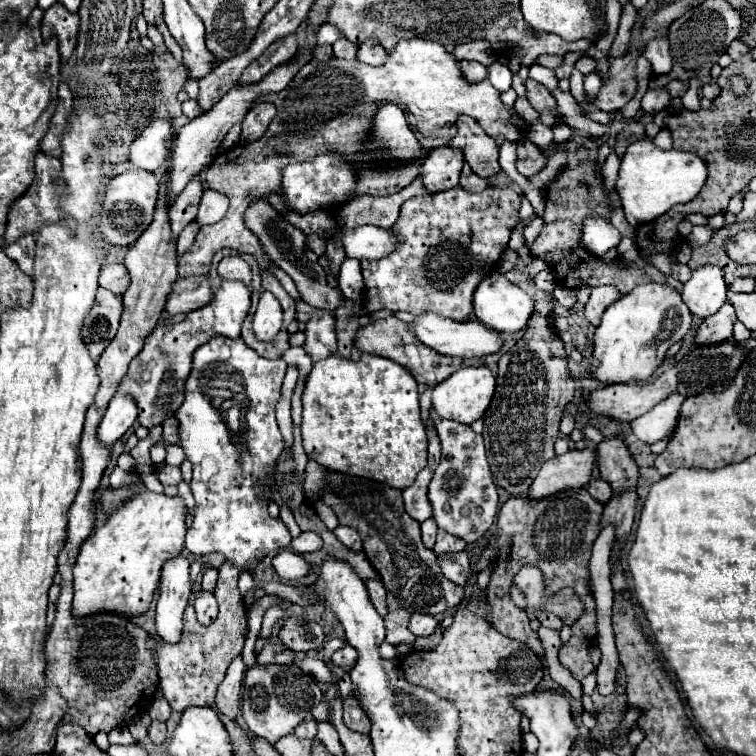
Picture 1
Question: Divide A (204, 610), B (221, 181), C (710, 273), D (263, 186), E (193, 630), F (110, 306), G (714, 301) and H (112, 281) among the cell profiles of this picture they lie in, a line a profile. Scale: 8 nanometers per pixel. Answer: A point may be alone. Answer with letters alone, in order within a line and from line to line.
A
B D
C G
E
F
H

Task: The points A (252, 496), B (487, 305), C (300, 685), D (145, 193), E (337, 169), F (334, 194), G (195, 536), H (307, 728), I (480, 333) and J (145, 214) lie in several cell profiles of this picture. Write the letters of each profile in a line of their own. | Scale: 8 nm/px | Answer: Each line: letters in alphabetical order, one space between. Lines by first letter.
A G
B
C
D J
E F
H
I

